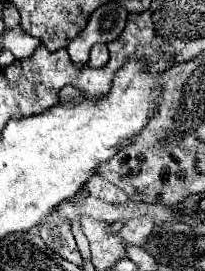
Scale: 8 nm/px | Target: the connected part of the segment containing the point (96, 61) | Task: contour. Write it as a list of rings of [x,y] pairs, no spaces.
[[[103,43],[93,45],[93,49],[91,49],[91,57],[89,57],[89,65],[91,65],[91,67],[103,67],[107,61],[109,61],[107,47],[105,47]]]

